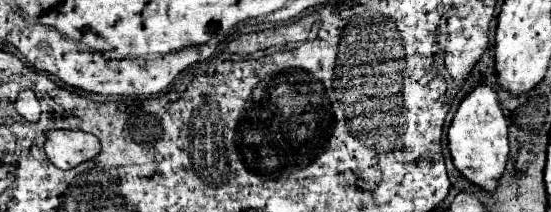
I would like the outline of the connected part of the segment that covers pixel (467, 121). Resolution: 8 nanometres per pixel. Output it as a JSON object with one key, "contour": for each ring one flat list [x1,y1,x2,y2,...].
{"contour":[[479,81,461,101,453,123,449,127,449,149,455,167,461,171,465,179,471,183,493,191,499,177,505,171,505,163,509,157,509,143,507,143,507,121,503,117,497,91,491,83]]}

